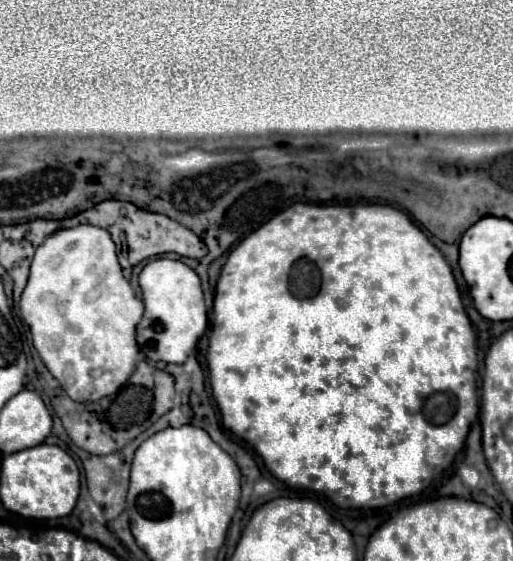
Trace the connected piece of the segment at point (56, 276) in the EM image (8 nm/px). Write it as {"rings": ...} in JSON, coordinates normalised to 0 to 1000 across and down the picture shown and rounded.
{"rings":[[[154,399],[119,406],[84,428],[64,456],[57,503],[41,524],[41,560],[60,588],[64,617],[80,642],[146,717],[185,717],[224,702],[267,656],[271,617],[263,592],[279,563],[279,538],[240,492],[224,431],[205,406]]]}

